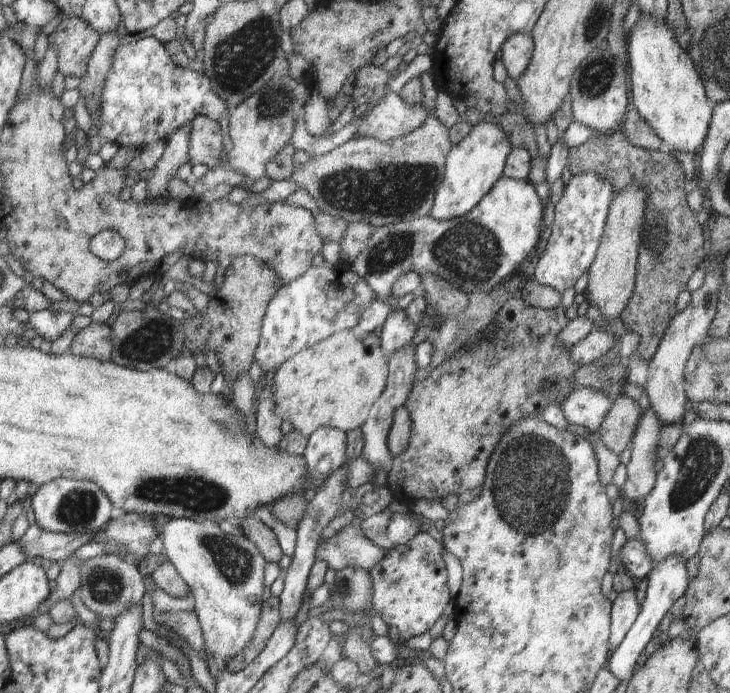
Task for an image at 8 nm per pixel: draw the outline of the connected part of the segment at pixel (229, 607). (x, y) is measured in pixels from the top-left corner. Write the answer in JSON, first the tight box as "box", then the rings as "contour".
{"box":[160,518,268,665],"contour":[[[189,518],[168,519],[164,522],[160,538],[162,538],[163,550],[168,560],[175,566],[178,574],[194,595],[194,612],[204,636],[206,656],[212,654],[215,662],[224,662],[227,665],[254,638],[264,602],[262,598],[265,588],[264,570],[268,560],[264,558],[264,554],[260,554],[260,550],[245,535],[236,536],[224,533],[212,521],[196,522]]]}

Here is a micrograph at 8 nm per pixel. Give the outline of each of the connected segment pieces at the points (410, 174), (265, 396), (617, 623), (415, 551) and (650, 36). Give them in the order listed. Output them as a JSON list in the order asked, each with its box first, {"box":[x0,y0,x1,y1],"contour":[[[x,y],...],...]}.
[{"box":[292,70,452,227],"contour":[[[432,70],[420,74],[422,100],[428,116],[422,126],[390,142],[356,137],[322,156],[311,157],[305,164],[293,164],[292,182],[306,190],[321,212],[348,223],[366,220],[381,227],[416,220],[429,214],[434,196],[445,175],[446,156],[452,150],[449,129],[438,122],[435,112],[437,88]]]},{"box":[256,382,282,448],"contour":[[[274,382],[264,386],[258,399],[258,408],[256,410],[256,436],[264,442],[264,446],[268,444],[270,448],[278,448],[280,440],[282,440],[282,432],[280,424],[282,420],[274,414],[274,398],[272,398],[272,386]]]},{"box":[609,590,641,651],"contour":[[[635,590],[620,592],[611,603],[611,631],[609,642],[611,650],[614,651],[615,648],[618,648],[618,644],[624,640],[625,634],[628,634],[630,626],[636,622],[641,604],[638,604]]]},{"box":[369,533,450,641],"contour":[[[418,533],[406,544],[386,549],[386,556],[369,571],[372,581],[372,606],[388,627],[398,629],[400,638],[404,641],[434,628],[434,623],[442,618],[442,612],[450,602],[446,564],[442,559],[444,552],[444,546],[438,540],[426,533]]]},{"box":[626,11,714,157],"contour":[[[640,11],[640,16],[632,26],[629,34],[628,34],[628,46],[627,46],[628,56],[626,57],[627,63],[629,64],[629,72],[628,72],[628,82],[631,84],[630,90],[630,103],[631,106],[634,106],[635,109],[642,115],[642,118],[650,124],[650,128],[654,130],[654,132],[658,135],[658,138],[662,140],[662,142],[666,142],[666,146],[670,148],[670,152],[686,152],[686,154],[695,154],[698,157],[700,154],[700,150],[706,140],[706,132],[708,131],[708,126],[710,126],[710,120],[712,120],[712,110],[714,108],[714,100],[711,100],[708,94],[706,93],[706,87],[700,78],[696,68],[694,68],[694,64],[688,53],[676,42],[676,38],[674,38],[674,30],[670,30],[670,26],[666,26],[666,22],[664,20],[656,20],[656,18],[652,18],[652,16],[644,16]]]}]

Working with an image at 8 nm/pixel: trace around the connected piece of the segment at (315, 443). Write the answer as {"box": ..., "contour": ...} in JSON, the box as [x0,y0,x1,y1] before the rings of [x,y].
{"box":[302,427,347,483],"contour":[[[322,427],[310,435],[302,456],[312,479],[322,483],[346,461],[347,436],[334,427]]]}

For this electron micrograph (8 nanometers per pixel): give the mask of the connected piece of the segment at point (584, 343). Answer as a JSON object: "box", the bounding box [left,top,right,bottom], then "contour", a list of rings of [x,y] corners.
{"box":[569,328,617,366],"contour":[[[595,328],[586,338],[577,342],[569,352],[570,358],[576,360],[580,366],[596,362],[602,356],[606,356],[617,343],[617,338],[606,331]]]}

